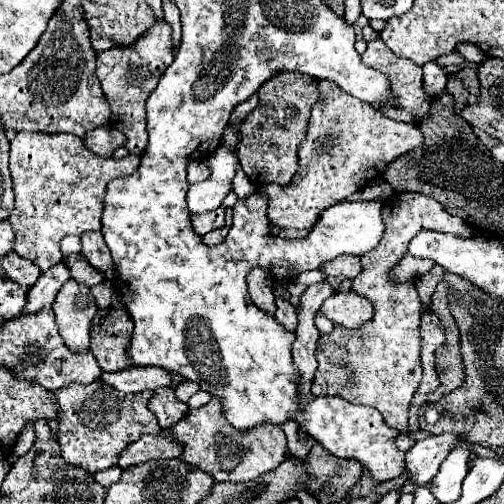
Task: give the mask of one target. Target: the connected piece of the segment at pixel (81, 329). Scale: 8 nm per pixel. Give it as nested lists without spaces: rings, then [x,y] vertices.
[[[68,279],[68,283],[58,291],[52,309],[64,343],[74,353],[90,349],[88,329],[98,311],[90,289]]]

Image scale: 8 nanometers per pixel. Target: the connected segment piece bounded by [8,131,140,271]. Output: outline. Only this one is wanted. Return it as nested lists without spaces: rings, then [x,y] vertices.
[[[16,131],[16,135],[10,141],[10,173],[14,181],[16,205],[8,217],[16,233],[14,251],[20,257],[36,263],[42,271],[60,263],[60,257],[62,257],[60,241],[66,235],[82,235],[84,231],[100,229],[102,199],[106,193],[106,183],[122,175],[132,175],[138,167],[140,167],[138,155],[128,155],[124,159],[98,157],[90,153],[84,147],[82,139],[78,139],[76,135],[42,135],[42,133],[30,133],[30,131]]]

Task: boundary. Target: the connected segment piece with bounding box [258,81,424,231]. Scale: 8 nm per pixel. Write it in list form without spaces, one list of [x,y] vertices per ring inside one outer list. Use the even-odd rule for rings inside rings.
[[[320,81],[318,89],[320,89],[320,99],[312,107],[306,137],[298,145],[298,159],[300,159],[298,173],[284,187],[274,183],[258,187],[258,191],[268,197],[268,219],[278,229],[308,231],[316,223],[322,209],[354,195],[356,191],[362,191],[364,187],[374,183],[374,179],[382,179],[390,161],[414,151],[424,143],[424,135],[414,123],[396,123],[394,119],[386,119],[386,115],[382,115],[374,105],[362,103],[360,99],[346,95],[346,91],[342,91],[342,87],[338,87],[336,83]]]

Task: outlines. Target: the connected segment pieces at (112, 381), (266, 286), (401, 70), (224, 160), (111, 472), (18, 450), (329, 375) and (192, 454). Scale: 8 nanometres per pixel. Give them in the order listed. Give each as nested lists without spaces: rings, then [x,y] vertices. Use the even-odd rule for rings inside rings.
[[[126,367],[116,373],[102,373],[104,383],[124,393],[138,393],[142,389],[158,389],[172,385],[172,373],[162,367]]]
[[[252,267],[246,281],[248,281],[248,293],[250,293],[252,301],[260,309],[264,309],[268,313],[274,313],[276,303],[274,303],[274,293],[272,293],[272,285],[274,285],[272,273],[262,271],[262,267]]]
[[[376,39],[376,41],[368,43],[366,53],[362,55],[362,63],[366,63],[368,67],[372,67],[376,71],[382,71],[388,77],[388,81],[390,81],[392,97],[388,101],[384,101],[380,107],[402,107],[404,111],[408,111],[412,115],[414,123],[420,123],[426,117],[426,113],[430,113],[430,103],[432,103],[430,99],[432,97],[426,95],[426,91],[422,87],[422,69],[418,65],[410,63],[408,59],[402,59],[402,57],[394,55],[386,47],[386,43],[382,43],[382,39]]]
[[[238,145],[234,149],[216,149],[208,157],[210,177],[202,183],[194,183],[188,189],[190,213],[206,213],[222,205],[224,197],[232,191],[232,179],[238,169]]]
[[[114,465],[114,467],[108,467],[104,471],[94,473],[94,481],[100,483],[102,487],[110,487],[112,483],[116,483],[120,479],[120,475],[122,475],[122,469],[118,465]]]
[[[30,423],[30,427],[26,427],[26,431],[22,431],[20,441],[18,441],[18,445],[14,447],[14,455],[16,455],[16,457],[24,455],[24,453],[32,447],[32,441],[34,441],[34,423]]]
[[[396,193],[396,195],[388,197],[382,205],[382,219],[384,219],[384,225],[386,225],[386,233],[384,233],[382,241],[378,243],[378,247],[374,247],[374,251],[360,257],[362,271],[352,279],[352,285],[350,285],[350,289],[356,295],[362,295],[364,299],[370,299],[370,303],[374,305],[374,317],[368,323],[364,323],[360,329],[346,331],[344,327],[336,325],[332,333],[320,335],[318,351],[316,351],[318,369],[316,369],[316,377],[314,377],[314,383],[312,383],[312,393],[314,395],[342,395],[350,403],[370,405],[370,407],[374,407],[382,413],[382,417],[386,419],[386,423],[390,427],[398,429],[404,435],[408,433],[412,439],[426,439],[426,437],[430,437],[430,433],[424,433],[422,429],[416,431],[416,433],[408,431],[410,401],[412,401],[412,397],[414,397],[414,393],[416,393],[416,389],[422,381],[422,363],[420,363],[422,303],[418,299],[414,281],[394,281],[392,269],[406,255],[408,239],[412,239],[416,233],[420,233],[424,229],[438,231],[438,233],[454,233],[458,237],[476,237],[476,235],[466,225],[464,219],[458,219],[458,217],[446,213],[442,209],[442,205],[438,205],[434,199],[430,199],[426,195],[420,195],[420,193]]]
[[[210,399],[204,407],[190,409],[190,413],[172,427],[174,439],[184,443],[184,459],[190,465],[196,465],[212,475],[214,481],[250,481],[264,473],[270,473],[284,461],[286,453],[286,435],[282,427],[274,427],[272,423],[260,423],[250,431],[238,431],[226,423],[222,417],[222,399]]]

